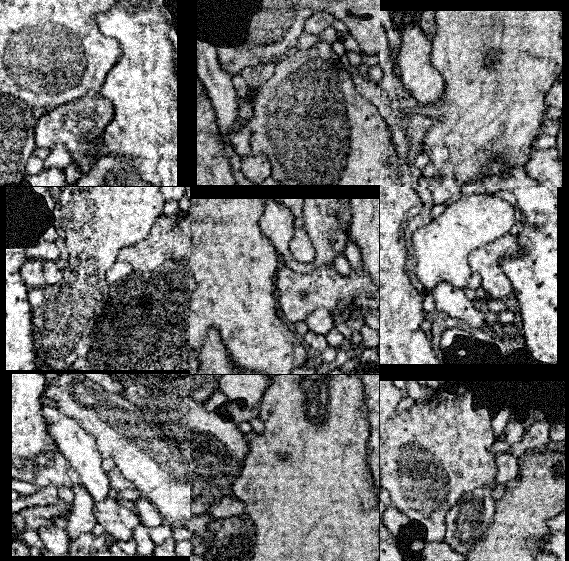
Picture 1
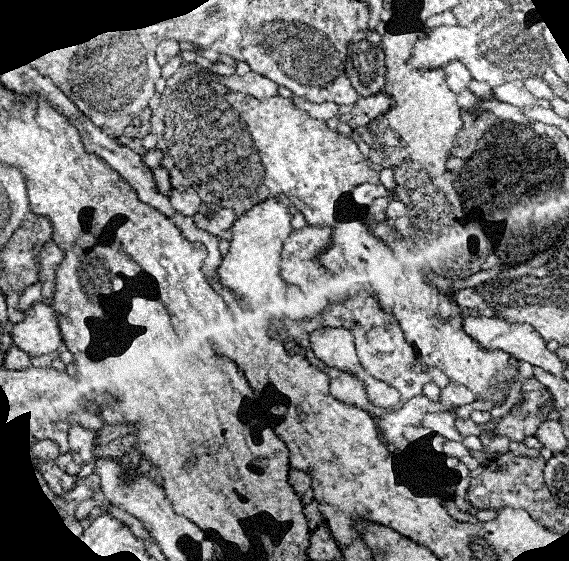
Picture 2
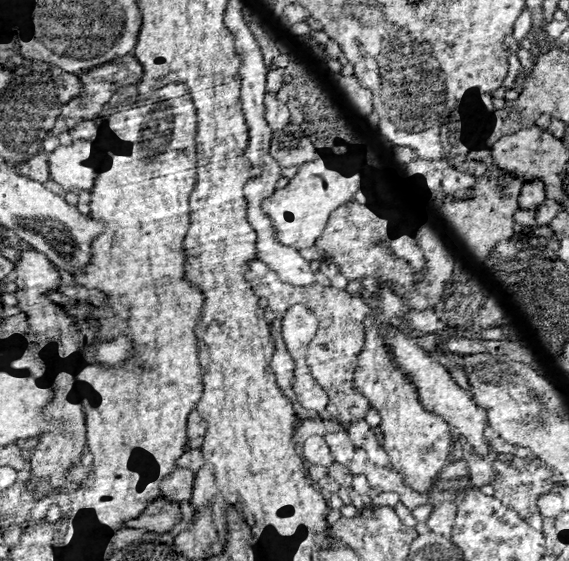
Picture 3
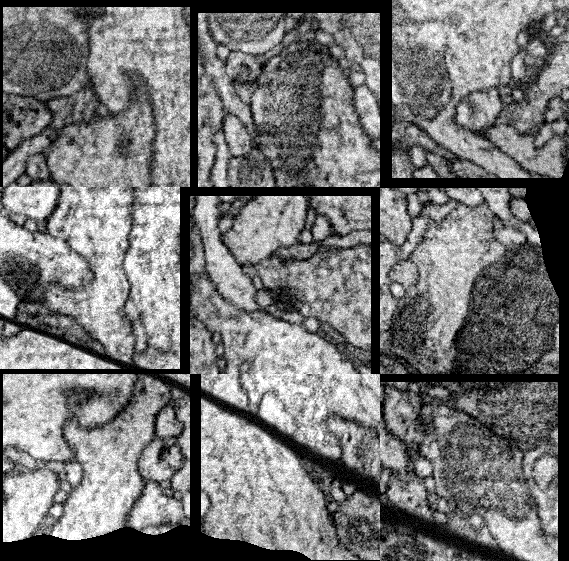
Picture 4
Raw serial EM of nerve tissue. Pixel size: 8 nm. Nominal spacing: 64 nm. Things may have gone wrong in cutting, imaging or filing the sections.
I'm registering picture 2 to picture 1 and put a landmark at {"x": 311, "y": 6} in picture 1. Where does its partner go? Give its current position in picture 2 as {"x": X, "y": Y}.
{"x": 152, "y": 40}

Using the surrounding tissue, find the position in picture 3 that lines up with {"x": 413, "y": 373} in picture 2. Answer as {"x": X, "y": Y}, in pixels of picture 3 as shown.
{"x": 350, "y": 393}

